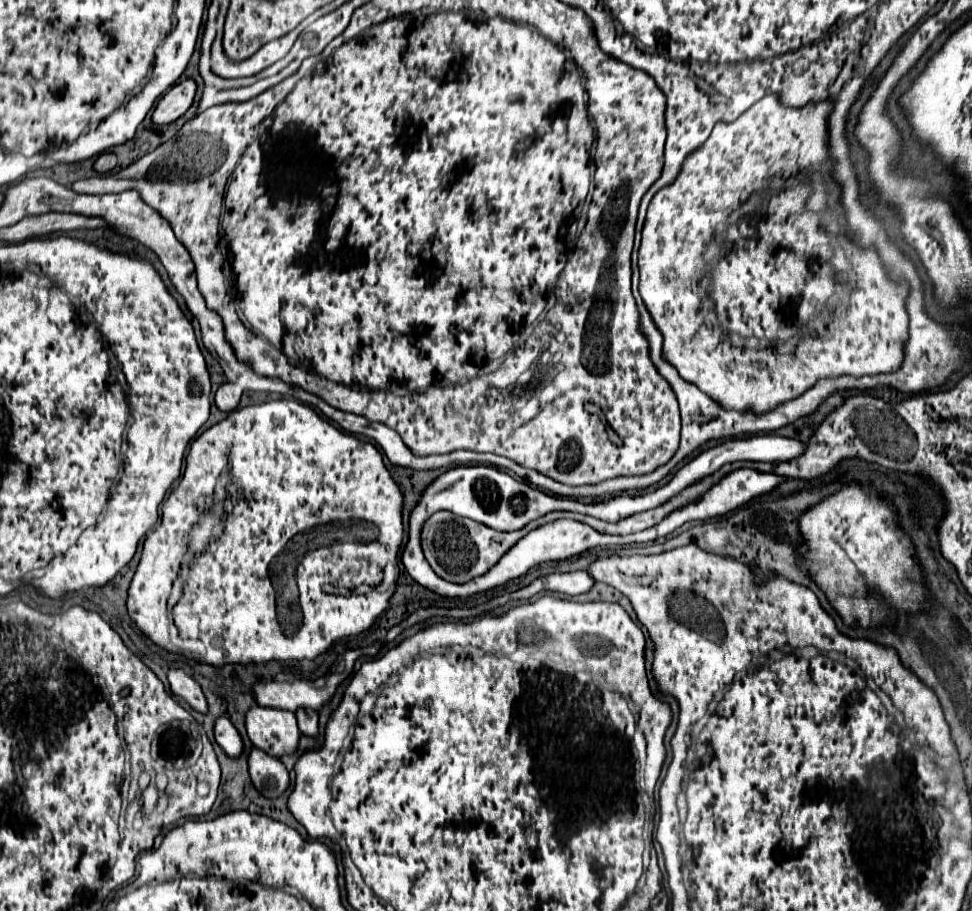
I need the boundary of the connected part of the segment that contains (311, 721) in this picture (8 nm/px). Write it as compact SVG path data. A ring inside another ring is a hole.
M298 708L296 720L298 720L298 728L302 734L306 736L316 736L318 734L318 712L310 710L310 708Z

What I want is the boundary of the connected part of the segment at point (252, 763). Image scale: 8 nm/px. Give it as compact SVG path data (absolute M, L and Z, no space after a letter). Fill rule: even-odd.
M252 748L248 754L248 768L254 786L262 796L278 798L288 788L288 772L278 758Z

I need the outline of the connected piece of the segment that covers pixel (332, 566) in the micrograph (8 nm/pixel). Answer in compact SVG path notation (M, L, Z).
M280 398L230 412L226 420L208 428L192 442L188 456L190 462L186 458L186 470L178 488L174 488L162 504L162 518L144 542L142 558L128 590L128 614L152 642L168 648L168 614L162 600L168 600L170 588L180 576L190 542L188 534L200 520L200 510L212 506L214 486L228 464L232 468L232 480L238 480L238 490L256 498L256 520L270 522L270 554L266 554L266 548L258 550L264 554L256 554L262 566L254 564L254 574L240 574L240 556L236 552L230 560L228 552L220 558L222 550L208 550L208 554L202 554L190 570L190 582L184 586L180 602L174 606L174 624L180 636L204 642L204 662L222 666L226 662L312 660L328 650L336 638L354 636L375 625L378 617L388 609L396 588L396 556L402 540L402 494L390 478L382 454L370 442L340 432L298 400Z

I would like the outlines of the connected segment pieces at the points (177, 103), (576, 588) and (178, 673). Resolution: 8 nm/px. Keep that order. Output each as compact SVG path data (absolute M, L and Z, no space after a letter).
M182 80L174 88L170 88L156 104L152 112L154 124L170 124L178 120L190 106L196 96L196 84L192 80Z
M566 572L566 574L544 574L532 580L526 588L518 590L518 598L532 598L542 590L552 590L552 592L564 592L570 596L588 592L592 588L594 580L588 576L588 572Z
M172 668L172 670L168 670L168 682L170 682L172 694L184 698L194 710L204 712L204 714L208 712L202 688L190 674L186 674L182 668Z

